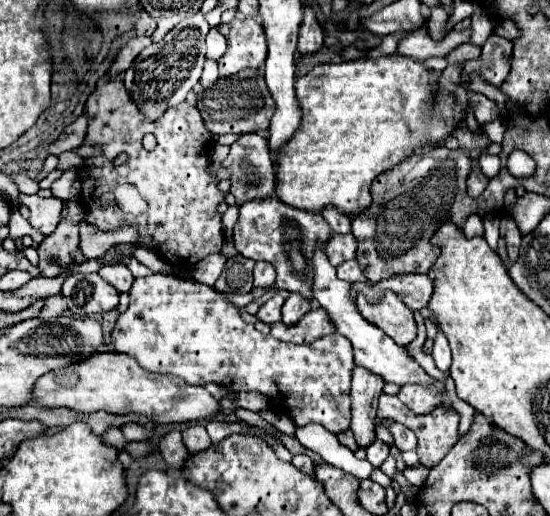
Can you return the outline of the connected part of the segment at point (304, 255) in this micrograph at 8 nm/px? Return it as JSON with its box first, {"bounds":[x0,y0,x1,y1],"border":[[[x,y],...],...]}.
{"bounds":[233,197,333,299],"border":[[[271,197],[267,201],[249,201],[239,207],[233,243],[241,255],[253,261],[269,261],[275,267],[277,289],[297,291],[311,299],[311,251],[315,249],[315,237],[323,237],[325,243],[331,233],[333,231],[327,229],[327,223],[319,213],[299,211],[281,203],[277,197]]]}

